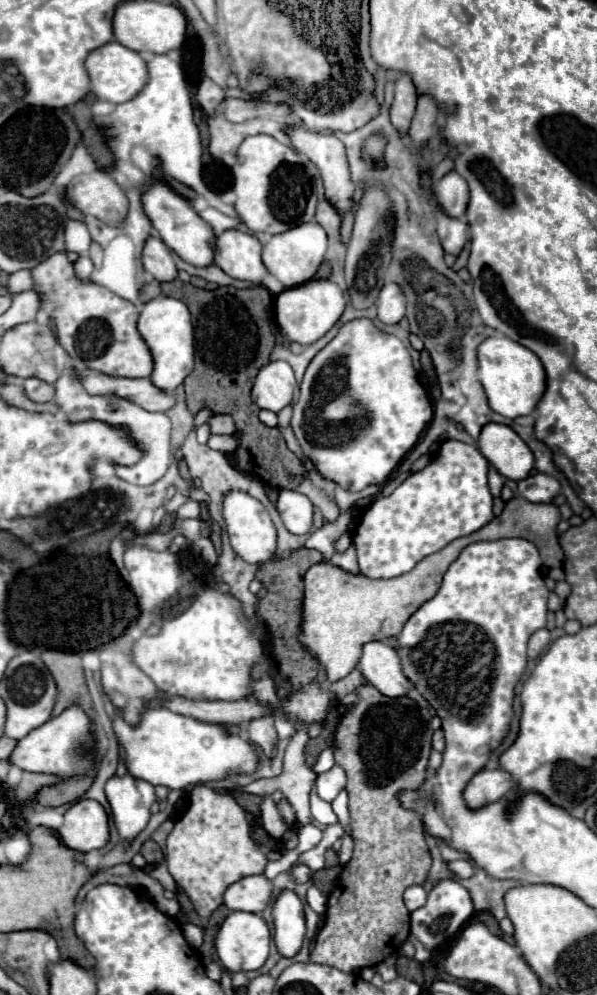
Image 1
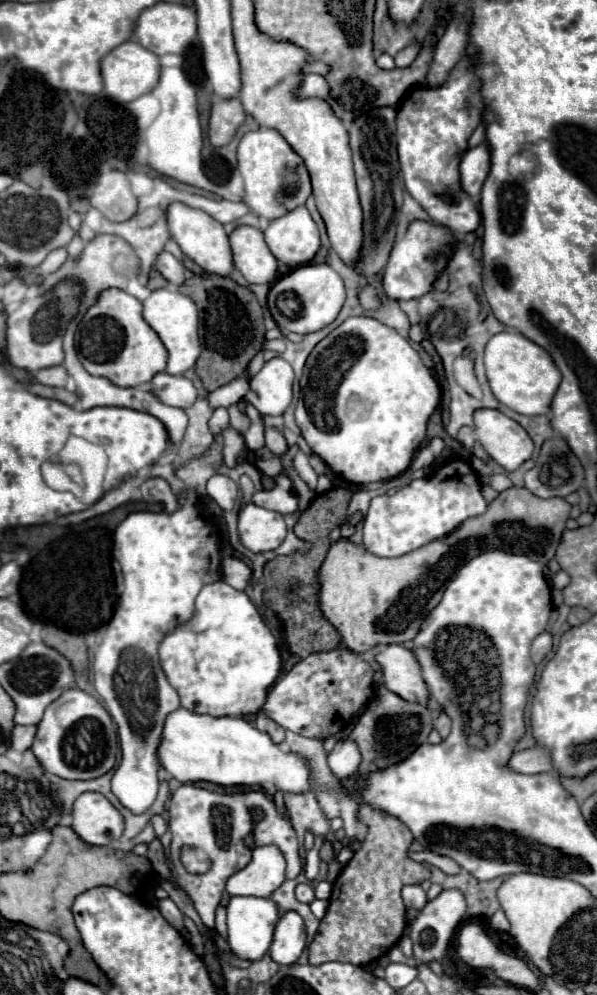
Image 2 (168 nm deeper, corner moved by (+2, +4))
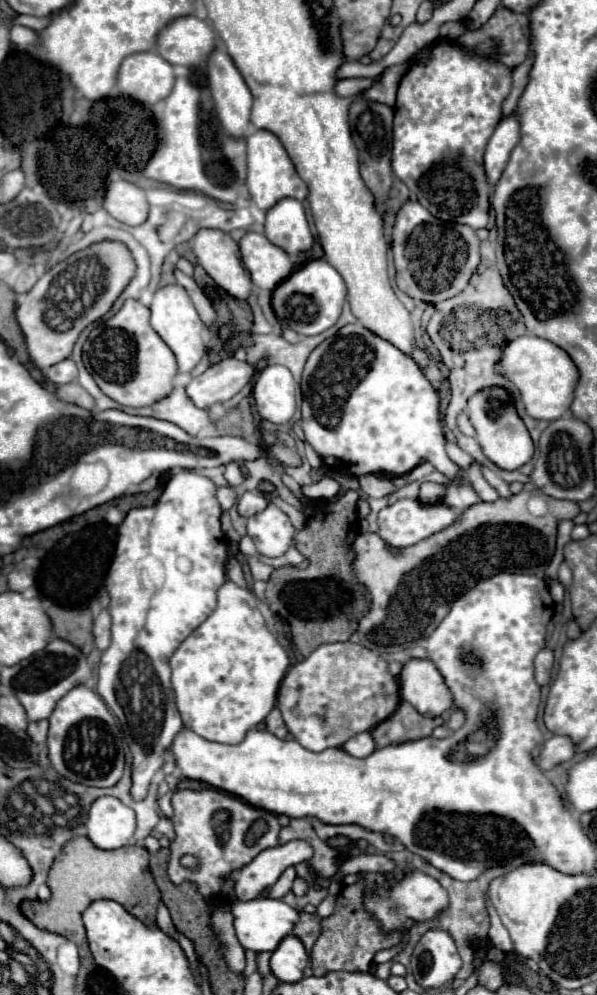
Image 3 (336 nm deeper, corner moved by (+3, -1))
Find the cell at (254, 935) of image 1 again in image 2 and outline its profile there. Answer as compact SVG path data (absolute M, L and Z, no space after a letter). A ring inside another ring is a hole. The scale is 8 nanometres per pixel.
M231 897L227 905L227 945L239 959L259 961L269 951L273 929L279 919L277 905L271 899L261 897Z

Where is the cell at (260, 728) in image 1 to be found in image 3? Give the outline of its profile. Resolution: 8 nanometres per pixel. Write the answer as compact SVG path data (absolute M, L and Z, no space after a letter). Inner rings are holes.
M274 708L268 716L266 716L266 728L278 736L278 738L286 738L288 736L288 730L286 730L286 724L282 722L282 714L278 708Z

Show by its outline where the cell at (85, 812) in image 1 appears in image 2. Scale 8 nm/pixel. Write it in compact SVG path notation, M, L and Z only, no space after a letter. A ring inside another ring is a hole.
M101 793L79 795L71 817L73 831L87 845L109 845L123 833L121 813Z

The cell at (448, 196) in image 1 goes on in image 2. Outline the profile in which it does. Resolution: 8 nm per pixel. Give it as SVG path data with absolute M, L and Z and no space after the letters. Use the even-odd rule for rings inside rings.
M477 145L475 149L469 149L461 163L459 163L459 175L463 191L469 197L479 197L481 185L489 173L489 151L485 145Z

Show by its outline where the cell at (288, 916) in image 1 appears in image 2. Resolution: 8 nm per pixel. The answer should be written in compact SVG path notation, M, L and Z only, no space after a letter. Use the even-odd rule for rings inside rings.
M285 911L273 933L273 943L269 955L279 965L293 965L305 949L305 925L299 913Z

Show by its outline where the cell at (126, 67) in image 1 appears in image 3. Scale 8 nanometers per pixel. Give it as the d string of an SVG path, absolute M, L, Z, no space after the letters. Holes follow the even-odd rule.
M138 52L128 56L118 72L118 88L142 102L156 104L174 88L174 68L158 52Z

